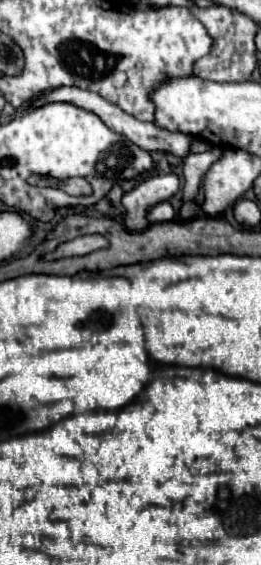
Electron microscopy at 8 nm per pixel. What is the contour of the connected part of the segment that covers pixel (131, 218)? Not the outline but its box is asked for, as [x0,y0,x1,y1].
[123,173,179,231]

